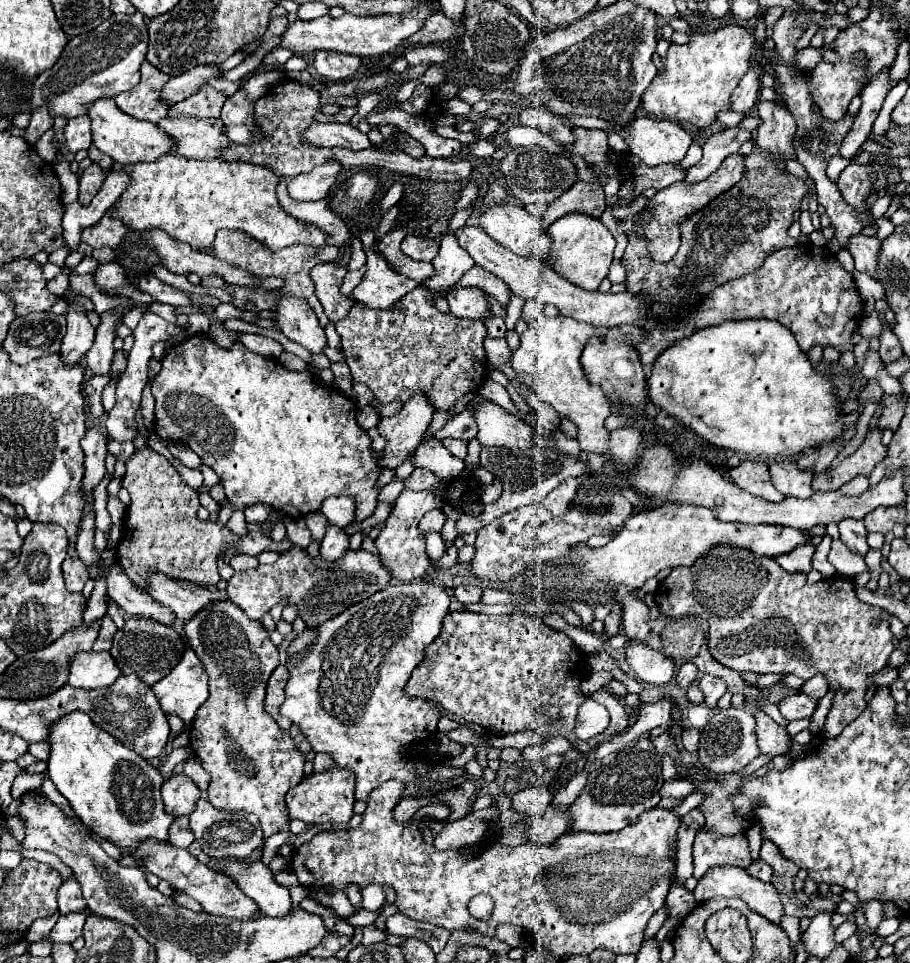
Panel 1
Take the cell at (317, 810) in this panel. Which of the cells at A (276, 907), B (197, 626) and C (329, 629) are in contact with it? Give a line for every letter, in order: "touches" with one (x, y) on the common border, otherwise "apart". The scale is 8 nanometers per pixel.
A: apart
B: touches (287, 793)
C: touches (352, 775)

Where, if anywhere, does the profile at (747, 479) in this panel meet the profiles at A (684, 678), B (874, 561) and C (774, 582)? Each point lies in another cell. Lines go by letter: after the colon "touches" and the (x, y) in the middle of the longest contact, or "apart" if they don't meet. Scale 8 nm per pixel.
A: apart
B: apart
C: apart

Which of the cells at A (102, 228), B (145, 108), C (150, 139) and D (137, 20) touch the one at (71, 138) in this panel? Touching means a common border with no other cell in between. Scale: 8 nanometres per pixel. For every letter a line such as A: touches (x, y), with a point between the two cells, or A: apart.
A: apart
B: apart
C: touches (90, 129)
D: touches (76, 116)

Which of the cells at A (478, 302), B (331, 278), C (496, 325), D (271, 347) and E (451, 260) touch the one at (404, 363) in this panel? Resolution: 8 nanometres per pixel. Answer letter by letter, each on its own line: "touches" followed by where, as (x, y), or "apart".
A: touches (465, 316)
B: touches (347, 313)
C: touches (485, 327)
D: apart
E: touches (428, 288)

